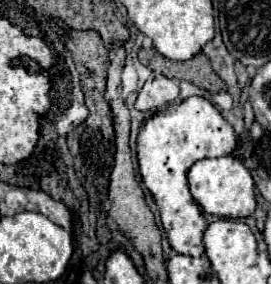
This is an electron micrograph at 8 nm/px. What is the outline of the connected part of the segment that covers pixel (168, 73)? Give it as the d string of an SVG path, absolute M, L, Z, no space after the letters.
M152 49L152 51L144 53L142 63L148 65L154 73L162 73L164 77L170 77L170 79L186 79L186 81L210 91L212 95L226 89L224 81L214 73L214 69L204 53L198 53L194 59L188 59L188 61L170 61Z

